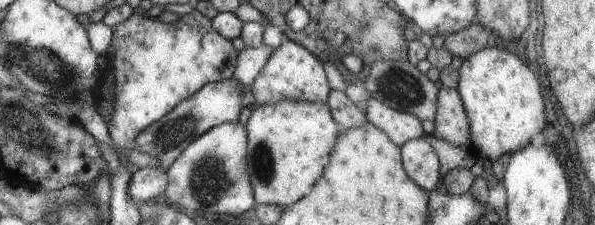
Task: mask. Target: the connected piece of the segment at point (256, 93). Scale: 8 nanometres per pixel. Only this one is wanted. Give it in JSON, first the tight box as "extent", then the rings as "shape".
{"extent":[251,38,331,107],"shape":[[[284,38],[278,47],[272,49],[266,64],[262,66],[251,85],[254,107],[280,100],[325,103],[326,94],[331,93],[326,84],[324,70],[320,62],[314,58],[314,54],[288,38]]]}

